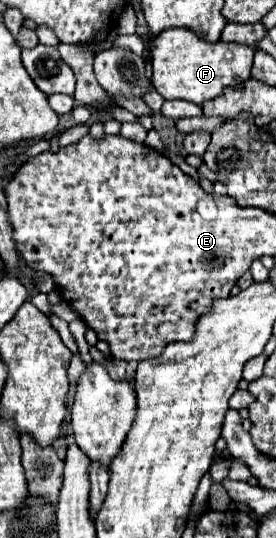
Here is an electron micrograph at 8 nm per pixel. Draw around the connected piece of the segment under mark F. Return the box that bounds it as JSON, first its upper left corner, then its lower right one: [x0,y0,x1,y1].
[152,28,252,104]

